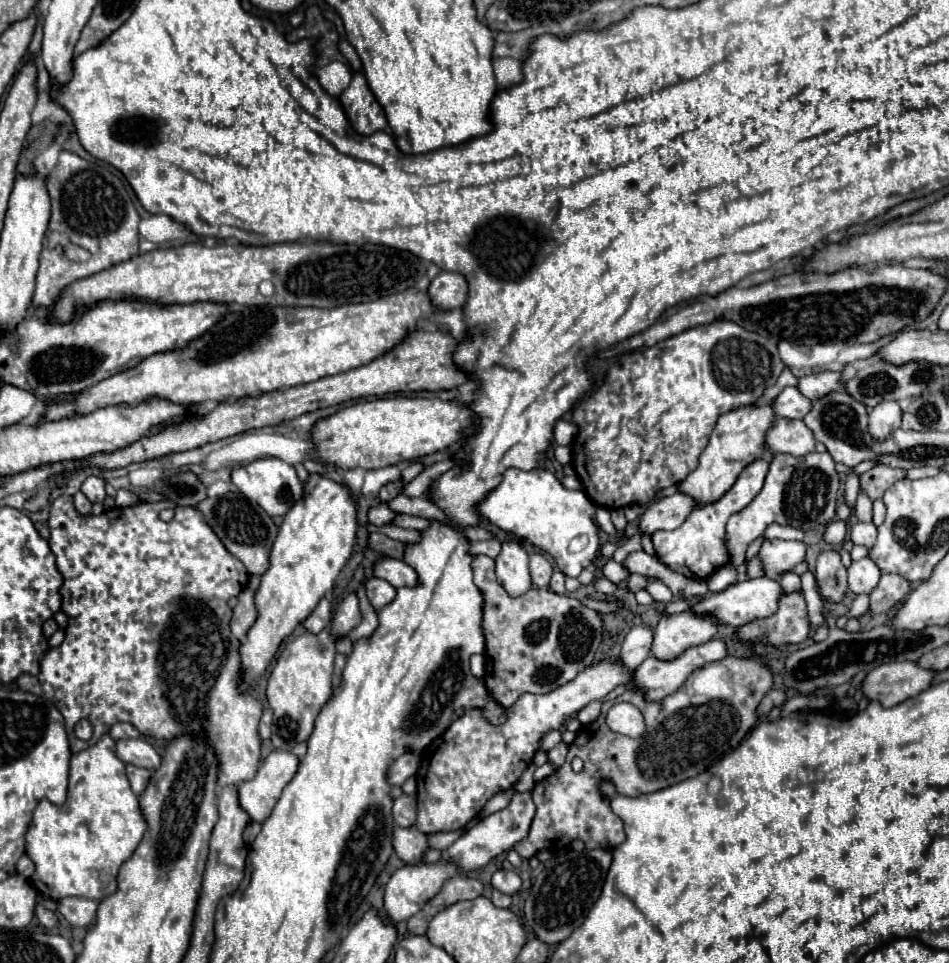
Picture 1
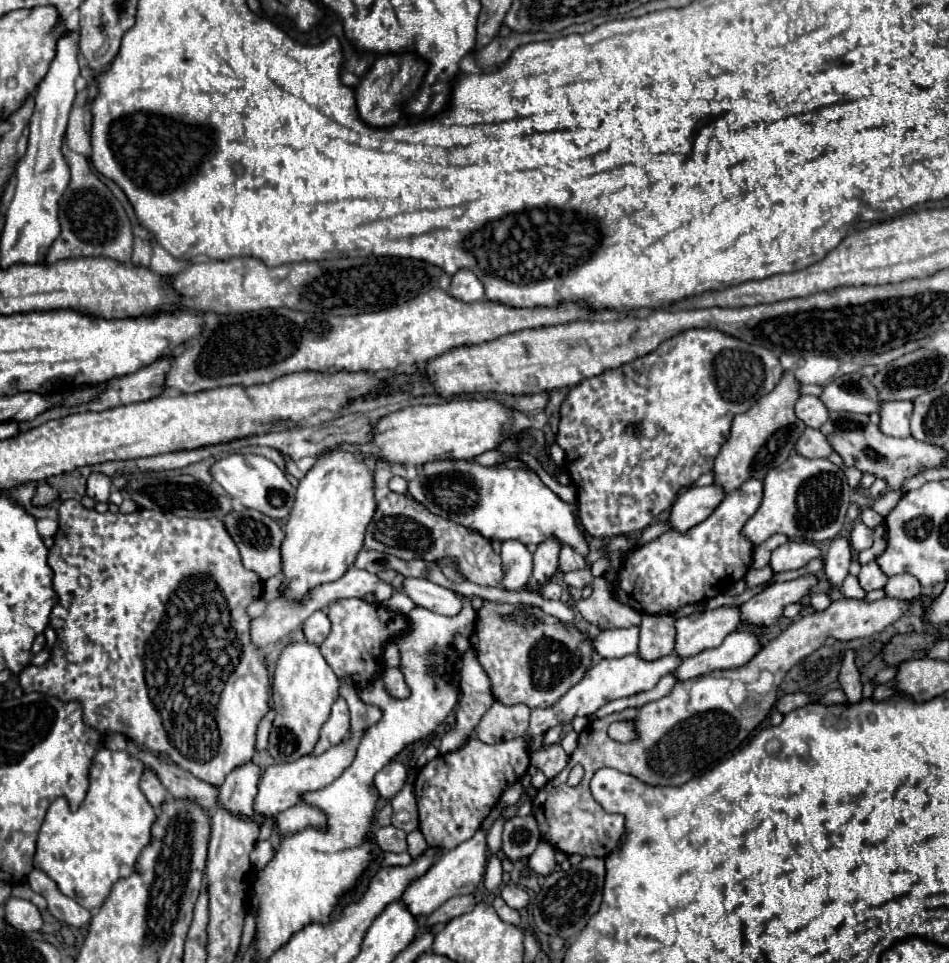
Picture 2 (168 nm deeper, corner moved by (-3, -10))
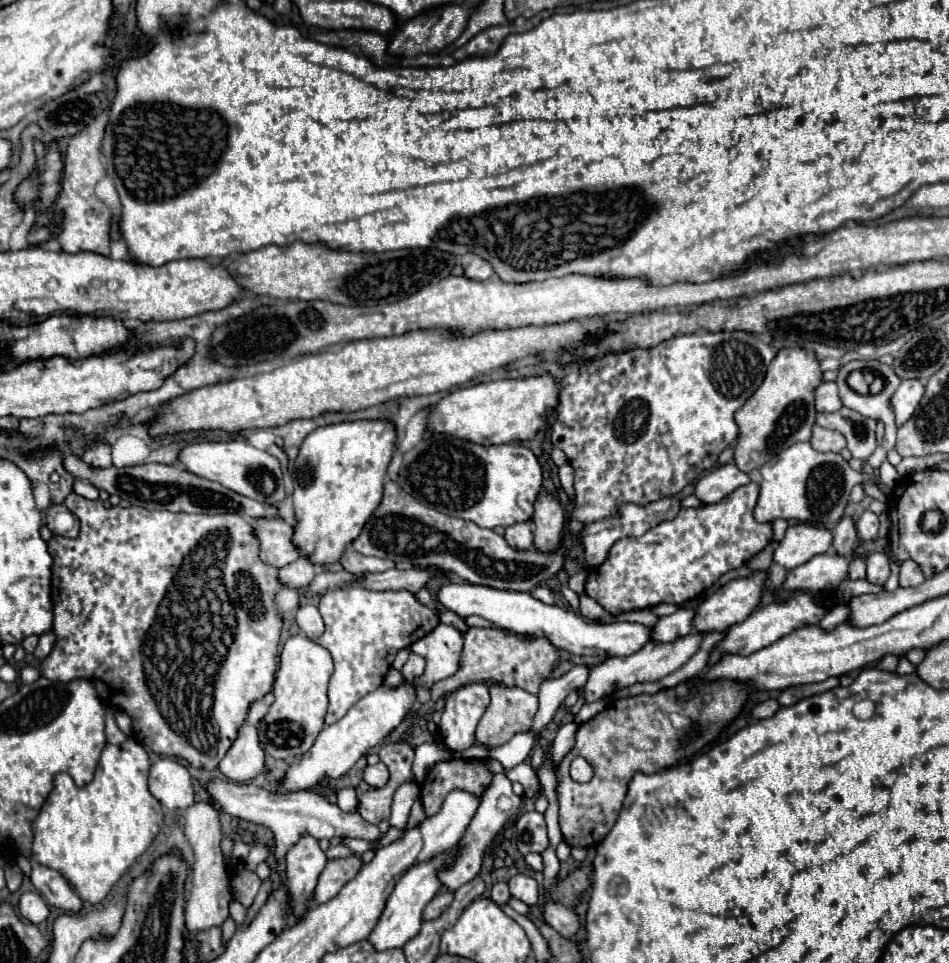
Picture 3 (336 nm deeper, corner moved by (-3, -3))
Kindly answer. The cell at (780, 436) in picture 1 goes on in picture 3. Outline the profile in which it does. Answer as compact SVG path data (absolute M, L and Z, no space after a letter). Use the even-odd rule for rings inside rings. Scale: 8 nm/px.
M813 426L811 446L819 452L841 452L845 448L845 436L835 430Z

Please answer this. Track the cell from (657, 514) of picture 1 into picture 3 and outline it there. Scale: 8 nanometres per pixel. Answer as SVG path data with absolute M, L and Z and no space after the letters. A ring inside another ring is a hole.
M729 462L729 464L723 464L723 466L709 470L707 476L703 476L697 482L695 496L703 504L717 504L725 496L729 496L735 488L745 486L747 482L751 482L749 474L741 472L733 462Z

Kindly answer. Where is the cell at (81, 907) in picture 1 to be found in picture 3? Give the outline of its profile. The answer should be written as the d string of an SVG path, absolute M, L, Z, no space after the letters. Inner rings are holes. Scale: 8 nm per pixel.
M33 862L31 882L37 888L37 892L45 898L47 904L57 906L65 912L79 912L81 910L81 898L71 890L71 886L65 882L65 878L43 864Z

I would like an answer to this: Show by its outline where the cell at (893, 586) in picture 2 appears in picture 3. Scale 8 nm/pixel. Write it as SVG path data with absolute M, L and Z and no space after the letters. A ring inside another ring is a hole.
M905 560L901 564L901 570L899 570L899 586L903 586L903 588L919 586L921 582L925 582L925 576L923 576L921 568L913 560Z

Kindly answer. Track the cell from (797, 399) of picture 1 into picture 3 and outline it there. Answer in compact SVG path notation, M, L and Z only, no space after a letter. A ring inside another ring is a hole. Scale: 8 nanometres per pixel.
M823 382L815 390L815 408L817 412L837 412L843 406L839 400L839 390L835 382Z

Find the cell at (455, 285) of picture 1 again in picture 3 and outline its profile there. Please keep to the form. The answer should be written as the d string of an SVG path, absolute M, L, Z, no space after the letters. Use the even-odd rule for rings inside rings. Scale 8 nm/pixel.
M467 252L461 256L461 264L465 268L465 276L473 278L473 280L489 280L495 276L495 270L491 268L491 264L487 264L487 260L483 260L481 256L475 256L473 252Z

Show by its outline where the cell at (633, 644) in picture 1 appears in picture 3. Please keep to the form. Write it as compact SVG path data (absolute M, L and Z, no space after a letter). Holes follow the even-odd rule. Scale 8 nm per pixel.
M679 608L675 614L659 618L657 626L653 628L653 640L673 642L677 638L687 636L693 630L693 618L695 608Z

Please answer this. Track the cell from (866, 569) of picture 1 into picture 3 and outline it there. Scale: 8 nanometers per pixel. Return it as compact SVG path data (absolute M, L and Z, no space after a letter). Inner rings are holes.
M871 554L865 560L867 564L867 580L871 584L885 584L891 570L889 570L889 558L887 554Z

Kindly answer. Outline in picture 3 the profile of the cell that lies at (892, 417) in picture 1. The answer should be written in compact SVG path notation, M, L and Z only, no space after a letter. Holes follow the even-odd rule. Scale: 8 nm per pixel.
M903 380L901 382L899 390L895 392L895 396L891 400L891 406L897 416L897 426L905 424L911 418L911 414L915 412L917 404L923 398L923 392L925 392L925 388L923 388L921 380Z

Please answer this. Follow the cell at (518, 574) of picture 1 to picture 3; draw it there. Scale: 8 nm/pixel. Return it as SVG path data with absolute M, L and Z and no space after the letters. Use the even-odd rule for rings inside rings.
M519 522L507 528L505 532L505 540L517 548L517 550L529 550L533 546L533 530L531 530L531 522Z

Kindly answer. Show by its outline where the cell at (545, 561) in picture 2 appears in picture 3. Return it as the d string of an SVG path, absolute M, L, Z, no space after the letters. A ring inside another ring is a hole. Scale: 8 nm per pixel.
M541 488L531 520L535 524L535 548L541 552L555 548L565 526L565 508L549 490Z

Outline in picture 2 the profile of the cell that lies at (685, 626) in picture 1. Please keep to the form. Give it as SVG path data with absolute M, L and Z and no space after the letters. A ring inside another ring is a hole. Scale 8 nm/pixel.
M719 607L705 613L693 613L675 621L675 655L679 659L719 647L723 639L739 625L739 607Z

